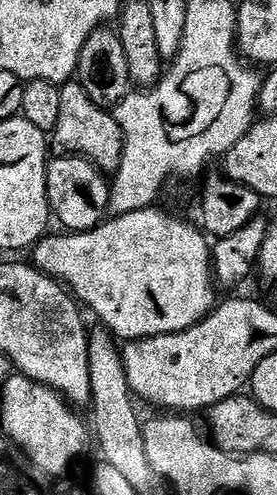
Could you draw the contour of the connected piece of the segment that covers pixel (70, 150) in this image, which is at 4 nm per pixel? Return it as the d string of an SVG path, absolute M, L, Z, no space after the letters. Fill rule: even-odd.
M77 80L60 89L60 118L52 133L52 150L59 158L83 158L107 176L118 173L124 152L120 124L107 107L97 106Z

